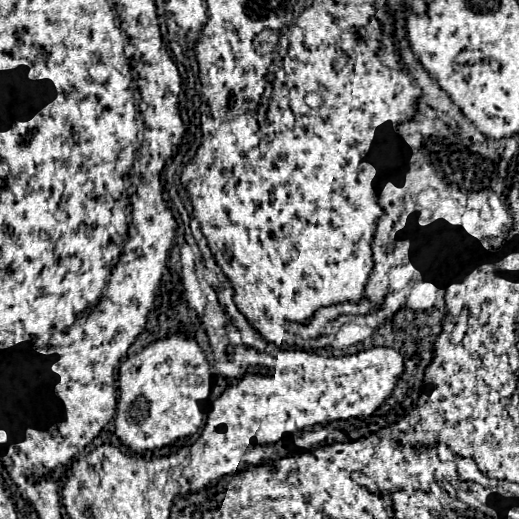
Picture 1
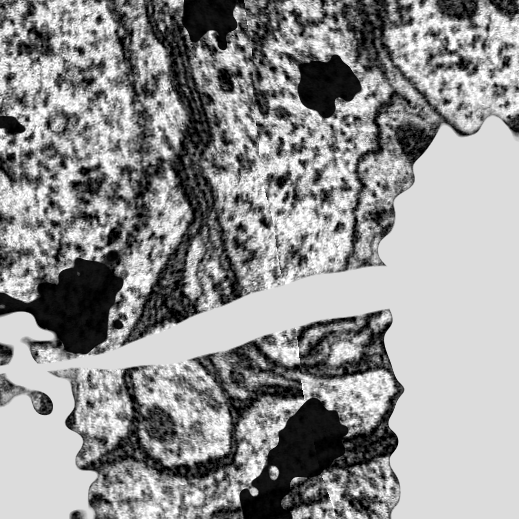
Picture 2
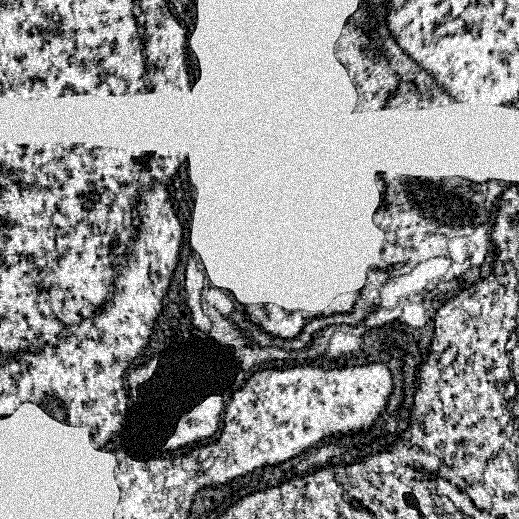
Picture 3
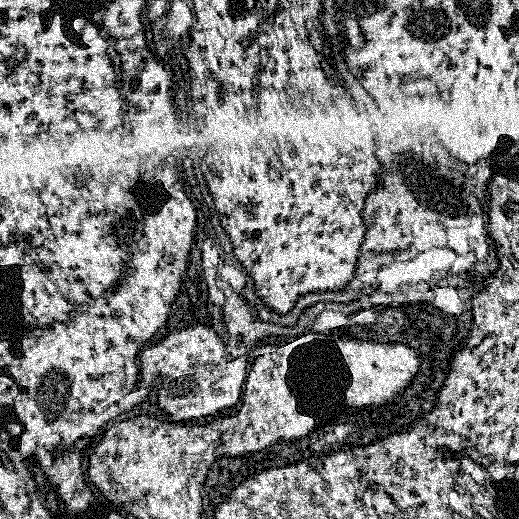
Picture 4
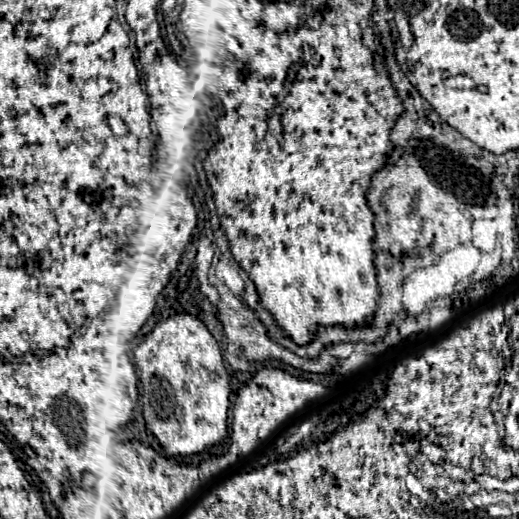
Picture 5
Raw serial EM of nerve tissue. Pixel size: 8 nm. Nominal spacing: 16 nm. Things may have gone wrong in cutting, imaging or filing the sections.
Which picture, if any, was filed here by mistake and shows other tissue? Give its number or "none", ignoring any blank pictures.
none

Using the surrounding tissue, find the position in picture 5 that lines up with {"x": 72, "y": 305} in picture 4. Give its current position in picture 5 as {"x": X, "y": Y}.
{"x": 71, "y": 328}

